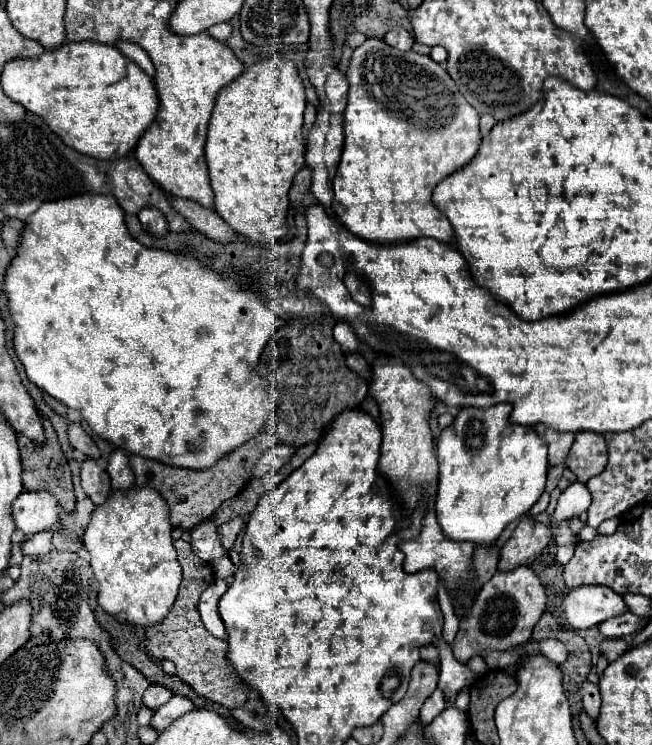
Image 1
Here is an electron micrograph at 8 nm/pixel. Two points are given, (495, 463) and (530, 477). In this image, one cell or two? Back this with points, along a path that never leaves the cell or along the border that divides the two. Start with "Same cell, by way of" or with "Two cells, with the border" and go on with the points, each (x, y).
Same cell, by way of (511, 468)

